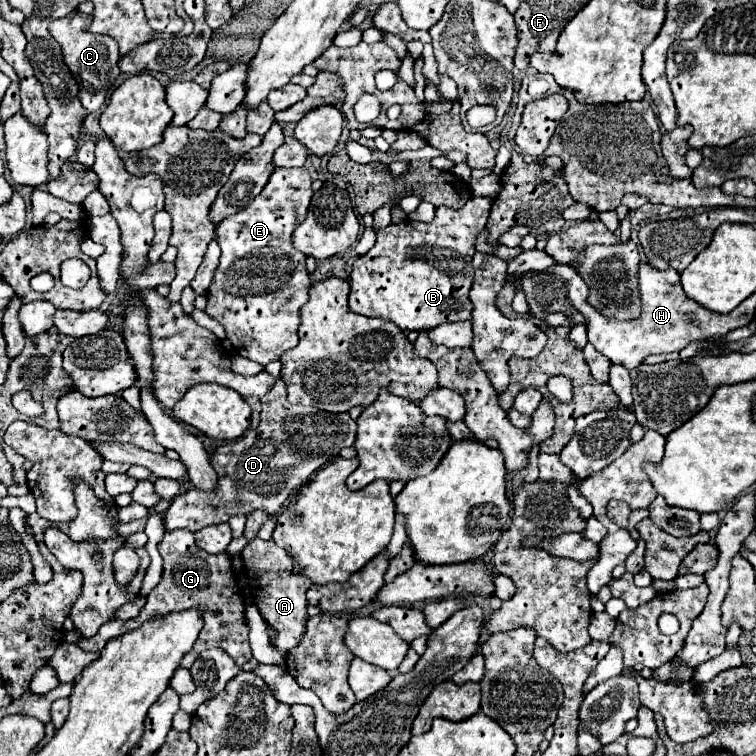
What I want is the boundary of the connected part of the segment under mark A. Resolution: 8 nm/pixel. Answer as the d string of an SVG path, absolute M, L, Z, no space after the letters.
M253 538L241 552L243 566L249 578L253 602L257 604L265 622L269 622L277 630L275 646L283 652L289 652L303 636L307 622L307 598L305 592L313 584L307 576L299 576L293 572L293 560L289 554L277 546L273 540Z

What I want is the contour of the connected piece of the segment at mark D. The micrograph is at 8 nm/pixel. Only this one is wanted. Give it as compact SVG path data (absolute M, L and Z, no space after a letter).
M277 378L277 384L261 396L261 422L257 428L249 428L241 438L219 446L211 458L219 476L219 486L213 492L189 490L179 494L167 510L161 512L165 530L185 528L197 532L211 524L227 522L233 514L249 514L253 510L265 510L275 516L295 492L315 474L321 466L339 456L339 450L353 446L355 420L347 414L321 412L309 406L293 406L287 400L285 382Z

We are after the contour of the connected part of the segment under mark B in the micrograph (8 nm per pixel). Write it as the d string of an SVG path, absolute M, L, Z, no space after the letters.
M471 198L465 208L453 210L439 206L431 222L403 220L399 224L389 224L383 230L377 230L377 244L365 254L359 256L353 264L349 276L349 308L357 314L377 316L395 322L403 332L409 330L429 330L443 322L463 322L471 320L473 304L469 300L469 288L473 282L471 258L475 254L475 238L485 228L489 218L491 198Z

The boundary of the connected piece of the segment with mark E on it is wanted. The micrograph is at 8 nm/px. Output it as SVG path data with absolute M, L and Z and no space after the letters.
M275 168L263 192L245 210L227 216L215 230L221 258L207 292L205 312L223 324L227 338L237 354L263 366L271 360L279 360L283 352L299 342L299 308L307 300L311 278L305 268L305 254L293 246L293 230L305 220L311 196L313 188L307 168Z

